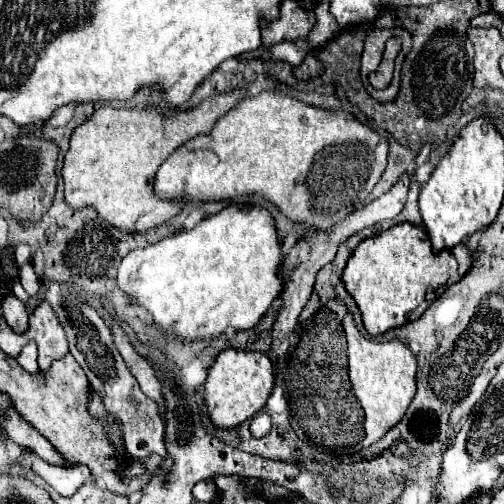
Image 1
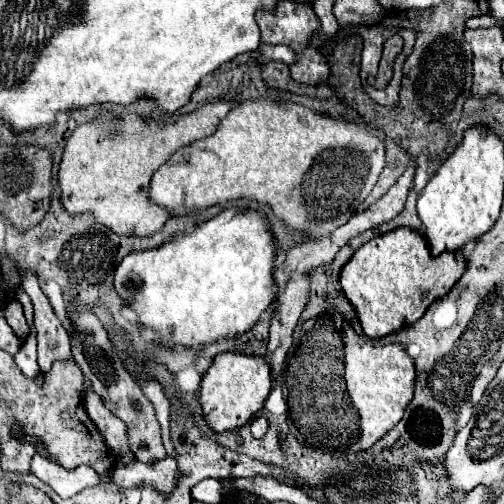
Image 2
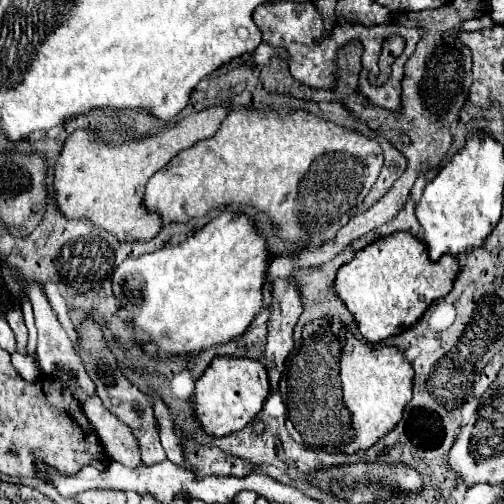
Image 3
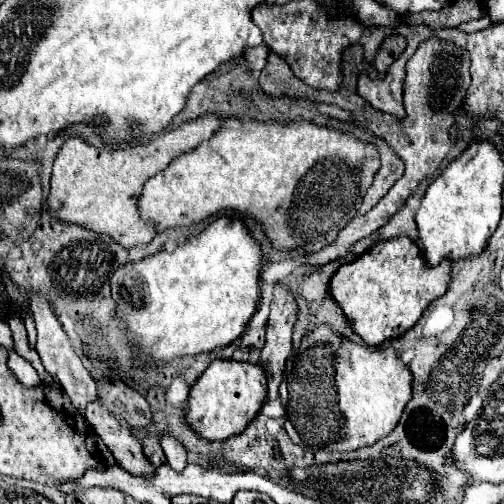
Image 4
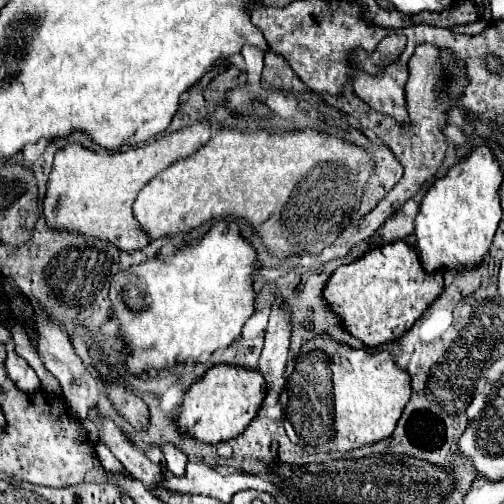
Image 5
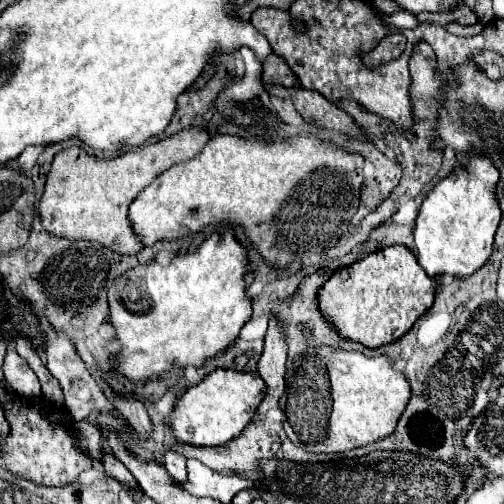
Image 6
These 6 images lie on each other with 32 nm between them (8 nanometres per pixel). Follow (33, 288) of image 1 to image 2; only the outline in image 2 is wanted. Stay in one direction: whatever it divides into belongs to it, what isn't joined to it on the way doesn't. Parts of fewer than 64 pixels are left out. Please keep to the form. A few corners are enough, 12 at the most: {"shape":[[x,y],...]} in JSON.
{"shape":[[22,274],[34,306],[38,364],[74,360],[70,336],[36,276]]}

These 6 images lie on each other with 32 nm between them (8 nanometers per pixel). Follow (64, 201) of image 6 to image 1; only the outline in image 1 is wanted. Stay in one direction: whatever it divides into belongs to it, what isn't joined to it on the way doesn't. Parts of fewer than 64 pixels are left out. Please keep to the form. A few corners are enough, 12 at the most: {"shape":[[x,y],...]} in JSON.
{"shape":[[242,90],[170,114],[100,108],[60,170],[72,210],[126,234],[180,212],[152,194],[160,164]]}

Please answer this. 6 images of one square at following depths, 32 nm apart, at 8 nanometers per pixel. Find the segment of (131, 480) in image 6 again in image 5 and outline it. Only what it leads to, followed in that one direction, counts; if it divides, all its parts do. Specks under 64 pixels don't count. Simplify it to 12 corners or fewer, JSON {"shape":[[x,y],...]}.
{"shape":[[100,440],[97,457],[108,473],[130,476],[120,461]]}

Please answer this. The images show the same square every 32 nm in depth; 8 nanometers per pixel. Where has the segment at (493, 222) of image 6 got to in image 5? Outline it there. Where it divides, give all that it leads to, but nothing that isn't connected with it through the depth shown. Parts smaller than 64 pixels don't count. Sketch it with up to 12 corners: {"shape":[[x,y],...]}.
{"shape":[[486,146],[426,192],[416,248],[428,274],[472,270],[502,218]]}

